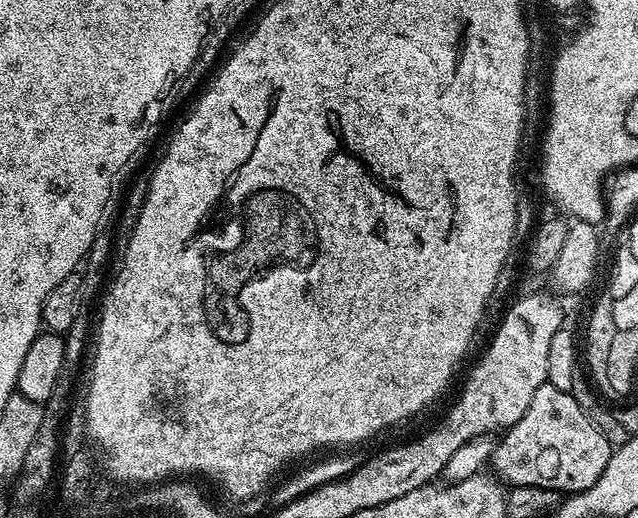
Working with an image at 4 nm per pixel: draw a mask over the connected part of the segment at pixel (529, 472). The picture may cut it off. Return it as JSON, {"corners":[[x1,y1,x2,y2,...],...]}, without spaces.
{"corners":[[547,381,535,389,527,413,496,440,491,471,502,484,510,488,535,486,568,496,591,489,599,480,615,447,589,420,575,396,573,391,555,389]]}

